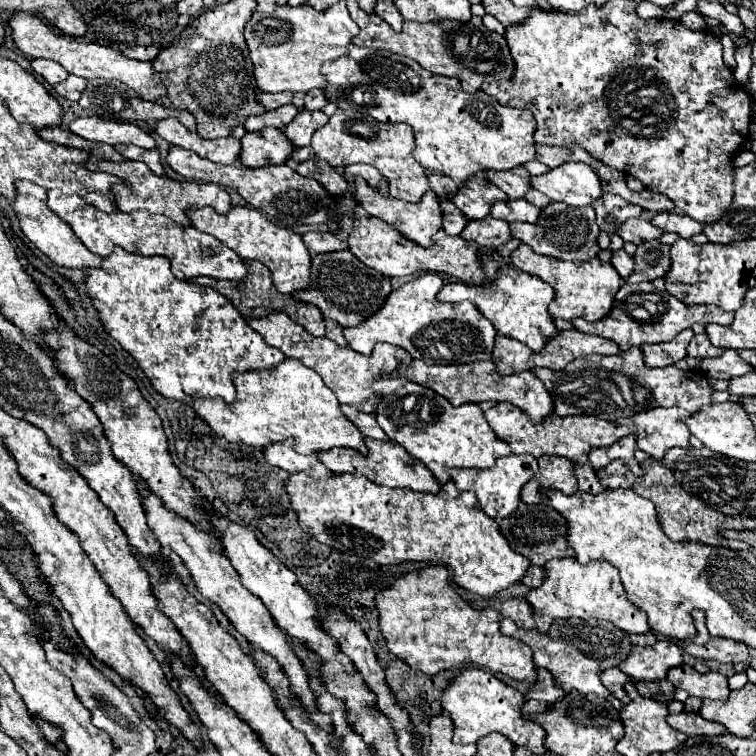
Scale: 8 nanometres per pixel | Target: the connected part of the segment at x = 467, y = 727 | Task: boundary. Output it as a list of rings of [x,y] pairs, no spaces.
[[[465,668],[461,670],[445,688],[441,696],[441,708],[453,720],[453,742],[455,744],[473,744],[477,738],[487,736],[491,732],[499,732],[507,736],[513,744],[527,744],[531,752],[541,754],[545,752],[543,740],[545,730],[531,720],[525,720],[521,714],[523,694],[501,680],[497,680],[491,672],[479,668]]]

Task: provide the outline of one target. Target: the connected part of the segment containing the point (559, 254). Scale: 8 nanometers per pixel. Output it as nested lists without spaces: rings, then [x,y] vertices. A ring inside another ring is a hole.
[[[549,202],[541,208],[541,214],[535,224],[513,222],[509,224],[511,236],[521,240],[523,244],[531,246],[533,252],[543,256],[553,256],[559,260],[589,260],[595,258],[599,252],[597,236],[599,226],[595,222],[595,214],[591,206],[565,206],[565,202]]]

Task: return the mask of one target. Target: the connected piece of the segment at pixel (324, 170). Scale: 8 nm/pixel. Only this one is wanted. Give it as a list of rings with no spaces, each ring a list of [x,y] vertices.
[[[319,158],[301,162],[297,166],[297,172],[301,176],[315,178],[329,194],[333,194],[333,198],[341,198],[347,194],[347,180],[343,178],[343,174],[339,174],[333,166],[329,166],[327,162],[321,162]]]

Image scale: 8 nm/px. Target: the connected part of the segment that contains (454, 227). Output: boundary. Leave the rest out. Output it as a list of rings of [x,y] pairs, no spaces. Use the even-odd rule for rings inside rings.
[[[437,196],[437,200],[441,206],[441,214],[443,214],[443,230],[449,236],[459,236],[461,230],[465,228],[467,218],[461,214],[461,210],[457,210],[457,206],[453,206],[451,200],[447,200],[443,196]]]

